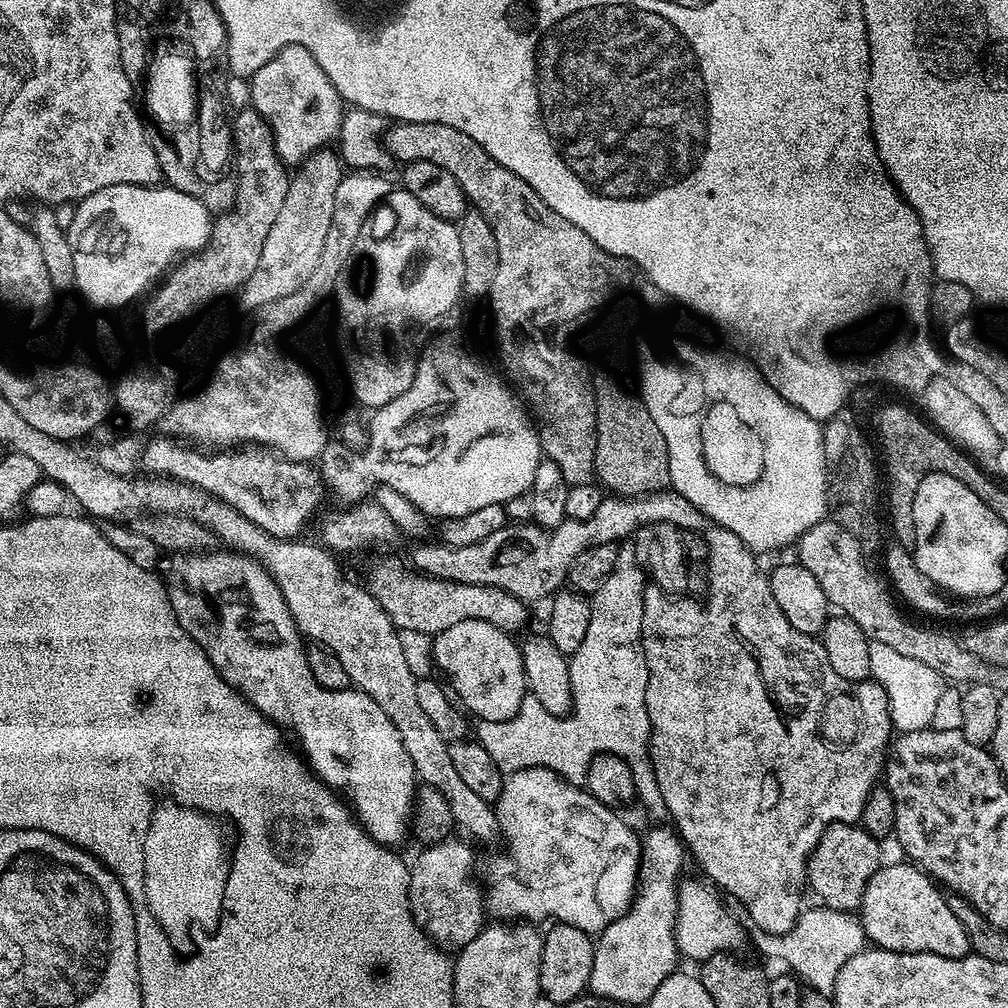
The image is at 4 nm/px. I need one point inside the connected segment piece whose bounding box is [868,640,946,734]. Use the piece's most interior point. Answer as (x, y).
(913, 691)

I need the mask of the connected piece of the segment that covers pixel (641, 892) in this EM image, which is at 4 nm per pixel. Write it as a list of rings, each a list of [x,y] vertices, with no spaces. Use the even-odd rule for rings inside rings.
[[[652,827],[656,828],[642,836],[640,881],[632,907],[595,937],[594,966],[587,986],[591,995],[610,998],[625,1006],[647,1005],[654,990],[677,971],[676,960],[681,959],[676,946],[676,911],[680,905],[678,881],[684,856],[686,860],[686,845],[671,827]]]

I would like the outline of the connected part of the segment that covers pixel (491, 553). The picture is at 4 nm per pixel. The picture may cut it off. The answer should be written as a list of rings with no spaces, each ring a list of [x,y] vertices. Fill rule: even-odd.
[[[535,522],[527,523],[521,528],[505,526],[502,530],[494,530],[490,538],[482,538],[482,542],[474,542],[474,546],[451,548],[443,542],[420,544],[412,552],[411,563],[426,576],[437,576],[450,582],[494,586],[525,602],[540,600],[543,596],[551,597],[561,587],[561,577],[572,565],[569,553],[573,551],[574,536],[566,530],[564,523],[551,531]]]

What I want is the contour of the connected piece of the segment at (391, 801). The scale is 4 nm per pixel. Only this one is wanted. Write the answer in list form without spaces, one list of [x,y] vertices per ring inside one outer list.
[[[219,550],[214,552],[182,552],[169,555],[167,560],[168,569],[162,572],[162,579],[164,589],[168,592],[168,597],[172,603],[174,614],[178,618],[182,630],[186,630],[186,634],[190,634],[190,638],[194,638],[194,642],[198,642],[198,646],[204,651],[206,658],[210,658],[210,662],[218,670],[221,678],[230,687],[236,689],[245,700],[250,701],[267,720],[274,721],[274,723],[280,725],[281,729],[287,730],[289,733],[292,731],[300,739],[301,749],[299,748],[299,751],[302,753],[303,759],[310,762],[312,771],[316,773],[316,777],[323,784],[328,785],[333,792],[342,794],[343,799],[350,805],[360,827],[369,836],[373,836],[379,844],[385,846],[398,846],[396,844],[402,843],[407,836],[410,836],[410,821],[416,802],[418,777],[414,770],[414,762],[410,762],[410,754],[406,754],[406,746],[402,746],[402,734],[398,734],[394,722],[390,722],[390,718],[386,718],[382,706],[378,706],[378,702],[374,702],[374,698],[370,698],[355,686],[323,688],[320,685],[319,678],[312,673],[312,664],[308,661],[307,650],[304,649],[305,641],[302,639],[300,629],[296,627],[294,618],[290,614],[290,606],[286,606],[286,598],[282,598],[282,590],[278,590],[274,578],[255,557],[233,550]]]

